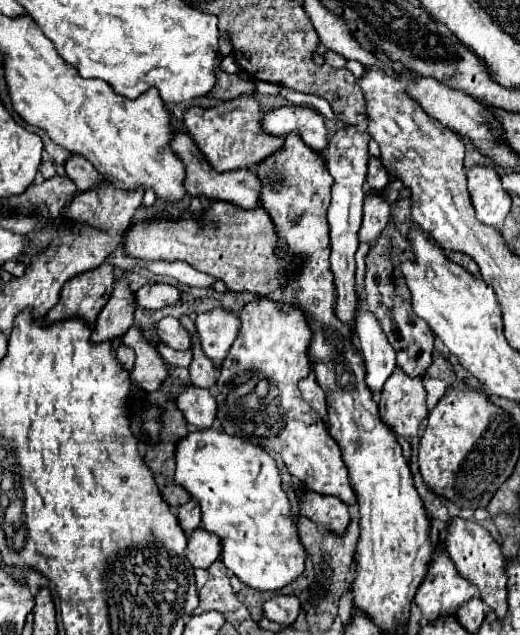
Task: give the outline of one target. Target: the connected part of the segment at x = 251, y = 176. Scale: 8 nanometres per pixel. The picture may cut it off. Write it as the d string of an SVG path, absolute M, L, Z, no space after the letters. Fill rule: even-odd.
M176 132L170 140L170 148L172 152L184 162L186 166L186 192L190 196L200 196L204 194L206 198L216 198L216 200L226 200L230 204L236 204L240 208L256 208L262 196L262 182L258 180L258 176L250 170L232 170L232 172L214 172L214 168L210 168L210 164L204 160L204 156L200 156L200 150L196 148L196 144L192 142L192 138L184 132Z

